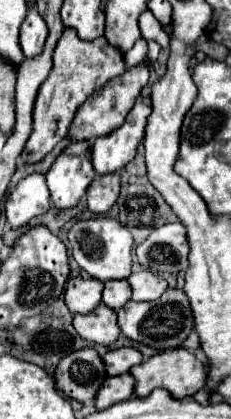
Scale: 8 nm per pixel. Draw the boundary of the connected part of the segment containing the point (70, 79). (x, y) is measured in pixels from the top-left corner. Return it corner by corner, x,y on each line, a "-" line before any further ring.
63,30
59,42
55,44
53,54
53,68
45,82
39,86
35,110
33,110
33,132
21,152
21,158
25,164
37,164
41,162
57,142
61,142
67,136
69,124
75,118
75,112
79,106
101,86
105,86
111,78
117,78
127,70
123,54
115,50
107,38
95,38
95,40
81,40
75,30

